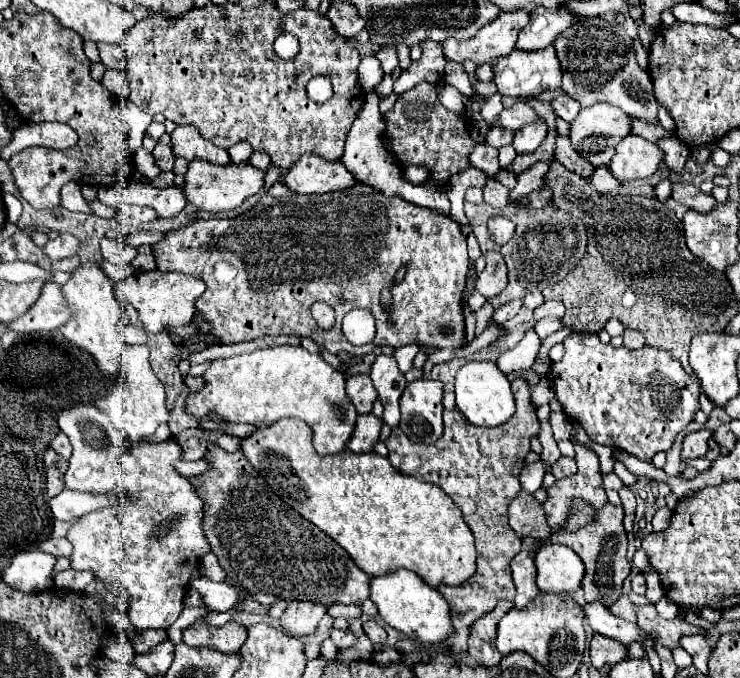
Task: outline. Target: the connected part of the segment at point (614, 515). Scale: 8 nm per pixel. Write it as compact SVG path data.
M580 504L572 516L568 516L568 524L560 532L552 532L550 542L564 544L572 548L586 566L586 576L582 580L582 590L586 602L602 602L612 606L622 594L622 582L630 574L630 562L626 558L628 548L628 532L622 524L624 510L622 506L604 504L604 508L588 508L588 504Z

